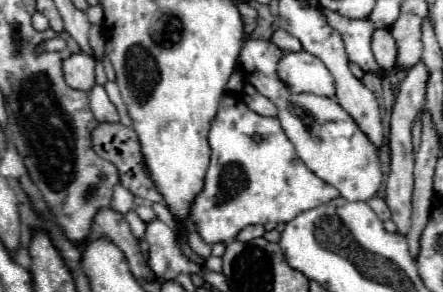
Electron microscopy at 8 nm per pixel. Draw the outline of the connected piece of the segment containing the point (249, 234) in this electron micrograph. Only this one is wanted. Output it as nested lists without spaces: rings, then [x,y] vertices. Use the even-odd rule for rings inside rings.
[[[249,225],[249,227],[245,227],[245,229],[243,229],[235,239],[237,239],[237,241],[241,241],[241,243],[249,243],[251,239],[263,237],[263,233],[265,233],[263,225]]]

